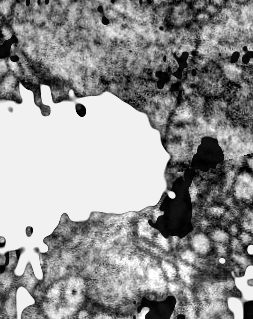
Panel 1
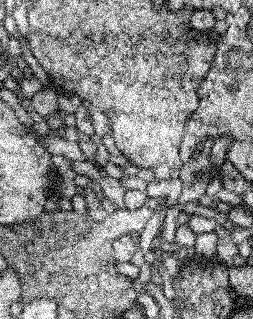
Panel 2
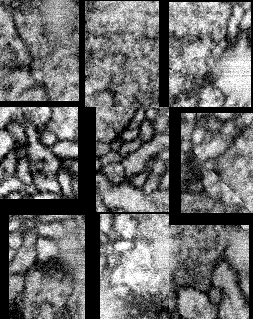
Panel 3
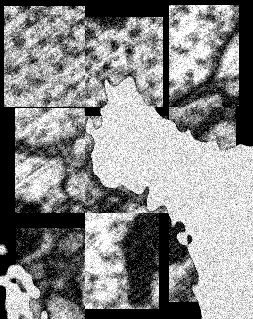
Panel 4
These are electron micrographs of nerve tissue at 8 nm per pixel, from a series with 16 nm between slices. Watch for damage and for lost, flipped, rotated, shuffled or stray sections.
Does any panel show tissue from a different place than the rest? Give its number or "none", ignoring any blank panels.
4

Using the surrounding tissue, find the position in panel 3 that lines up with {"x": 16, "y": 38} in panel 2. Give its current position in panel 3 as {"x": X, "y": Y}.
{"x": 240, "y": 35}

